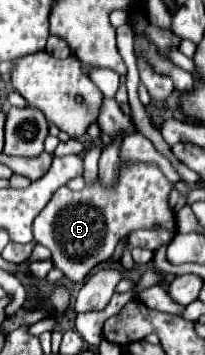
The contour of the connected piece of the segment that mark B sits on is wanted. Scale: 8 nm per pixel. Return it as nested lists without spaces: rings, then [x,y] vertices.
[[[137,163],[129,167],[129,171],[121,171],[117,187],[111,189],[101,187],[99,181],[95,181],[93,185],[81,191],[71,191],[67,187],[61,187],[53,193],[45,209],[35,217],[33,237],[37,243],[45,245],[53,253],[53,265],[59,267],[67,279],[83,281],[85,275],[99,263],[99,259],[107,259],[107,253],[115,251],[115,235],[125,235],[131,229],[157,229],[157,227],[163,227],[173,235],[177,233],[175,211],[169,205],[169,193],[171,193],[171,183],[165,179],[165,175],[161,175],[161,171],[157,171],[157,167],[153,167],[153,163],[151,165]]]

